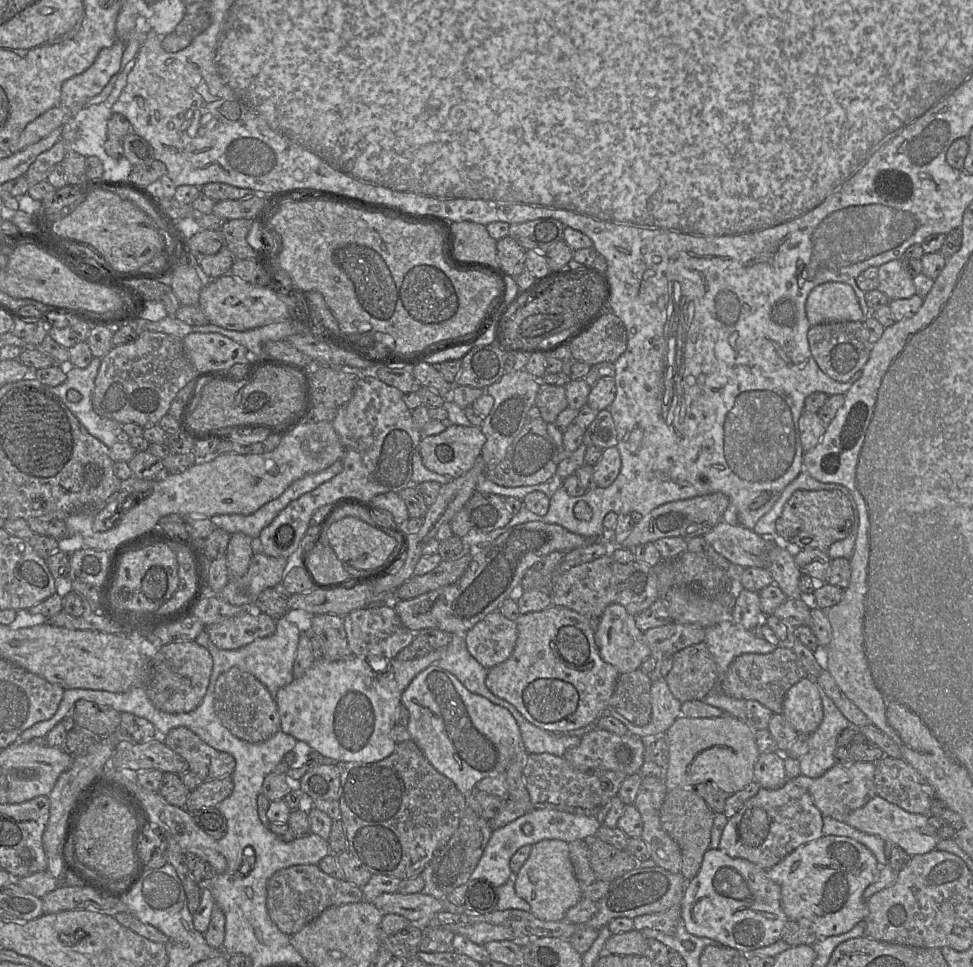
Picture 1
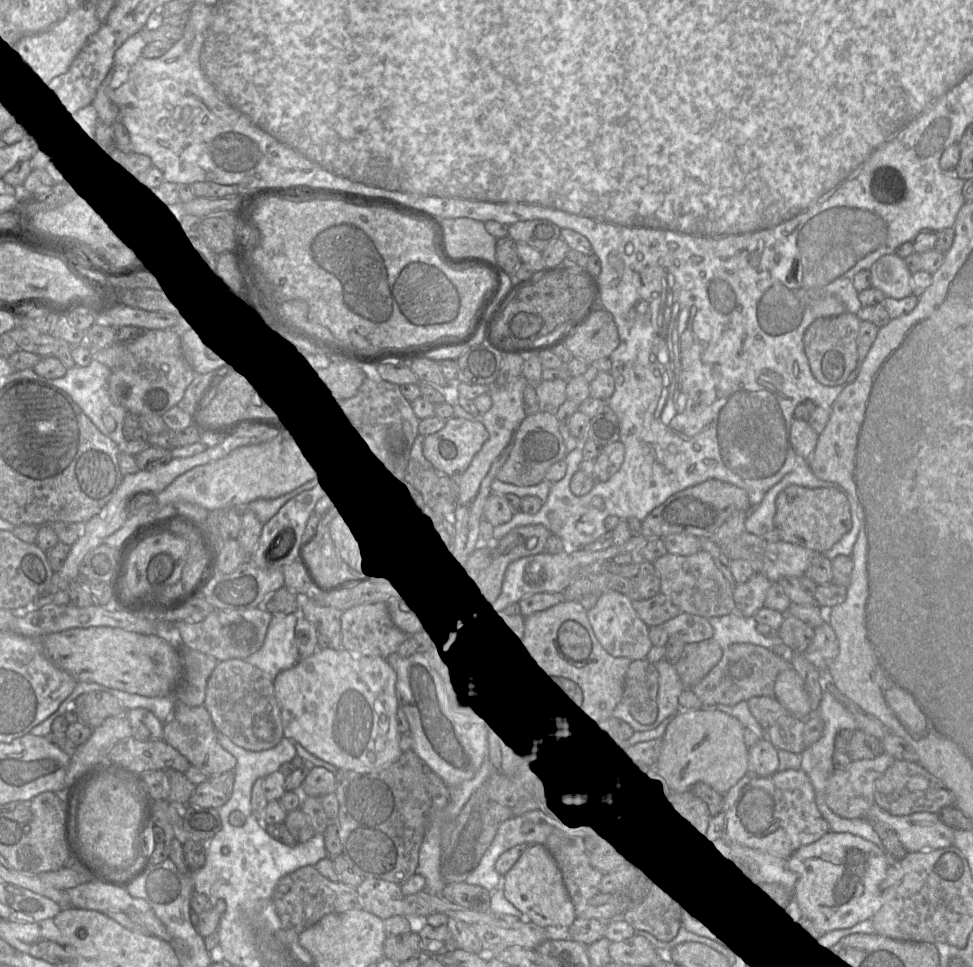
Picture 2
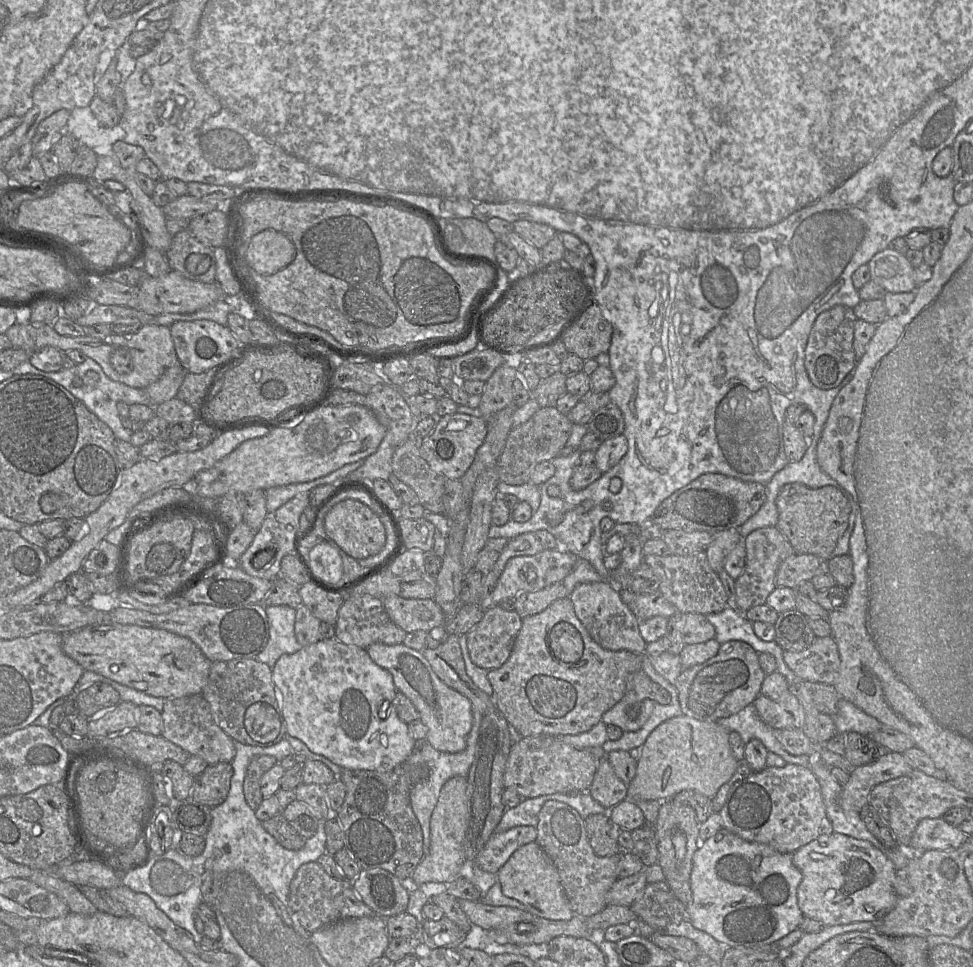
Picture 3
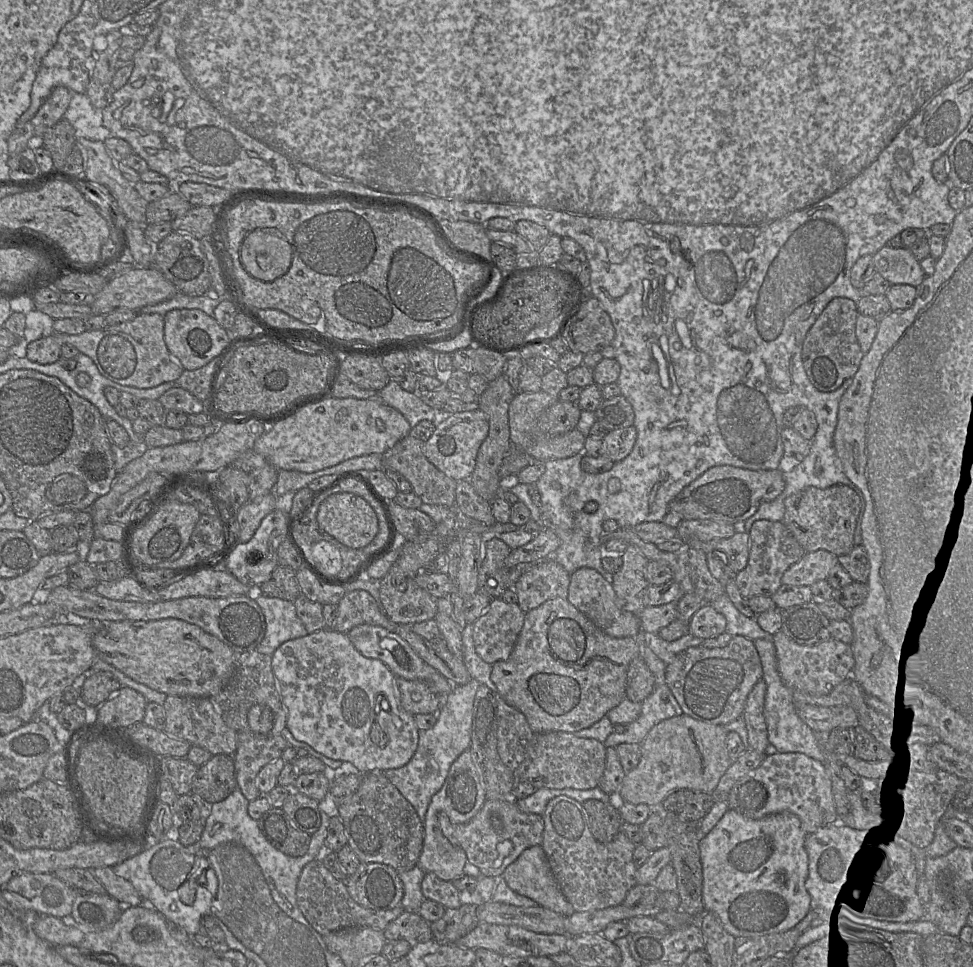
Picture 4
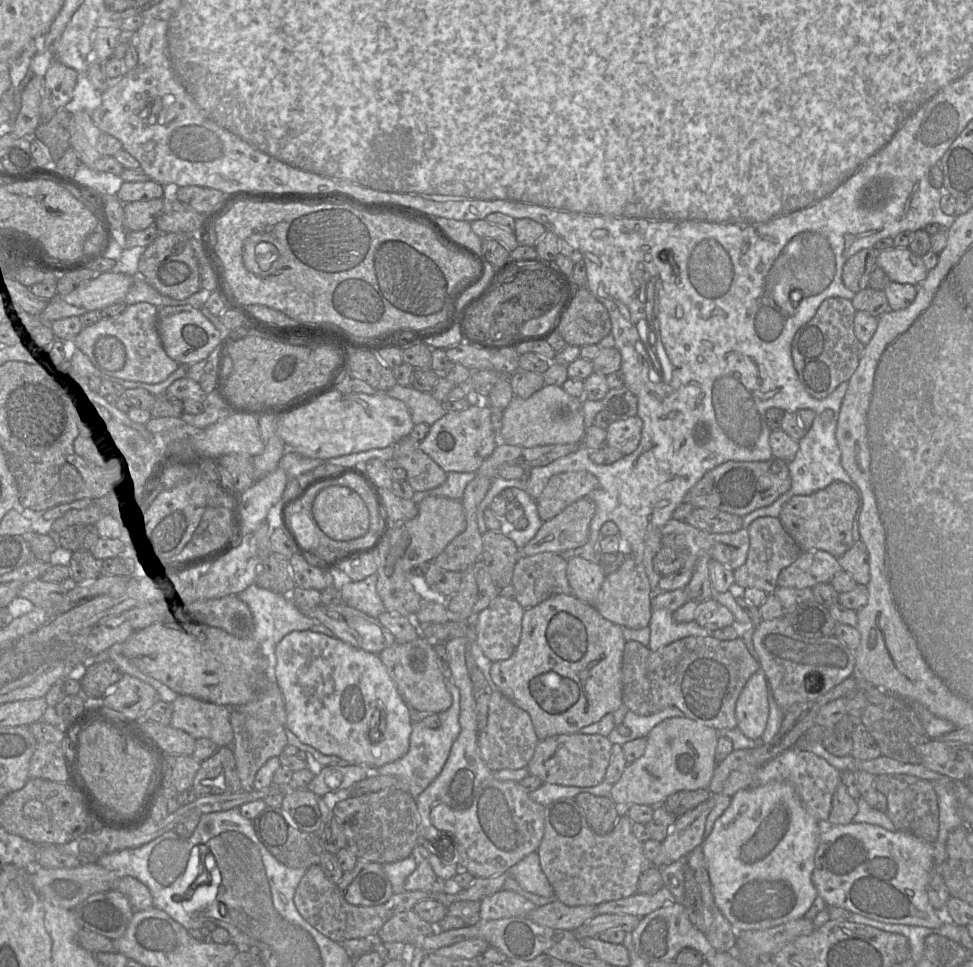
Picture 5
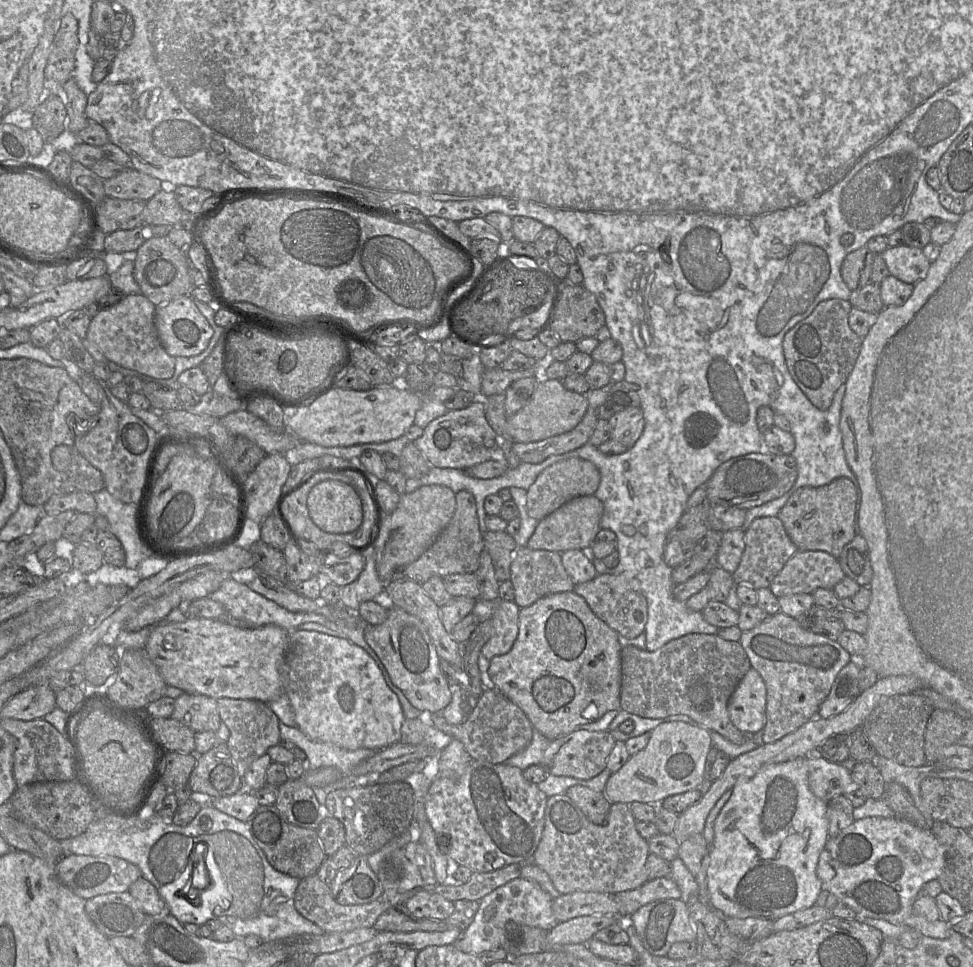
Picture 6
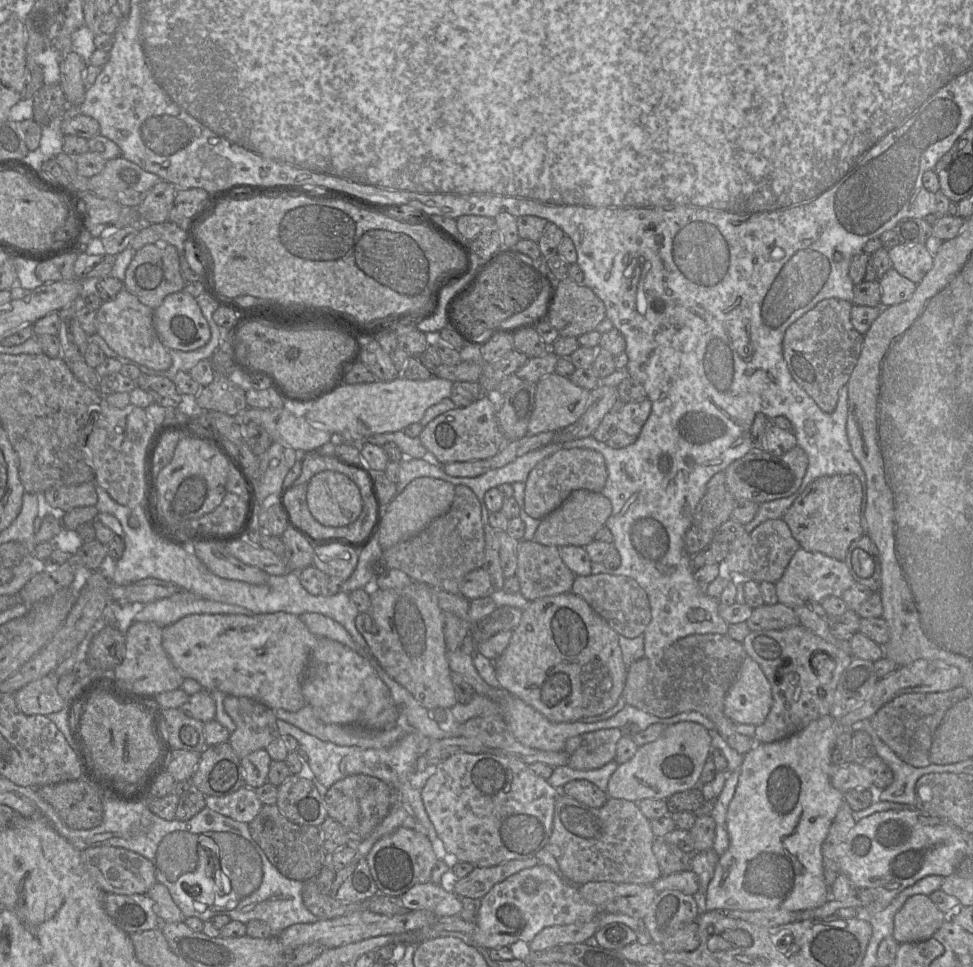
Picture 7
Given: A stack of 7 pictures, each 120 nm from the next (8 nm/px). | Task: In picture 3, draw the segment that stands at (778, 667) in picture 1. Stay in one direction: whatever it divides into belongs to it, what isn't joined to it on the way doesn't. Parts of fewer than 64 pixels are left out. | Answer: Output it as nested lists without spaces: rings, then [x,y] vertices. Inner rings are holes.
[[[732,640],[722,644],[718,653],[706,662],[683,669],[674,685],[683,715],[716,722],[752,704],[761,694],[765,677],[759,653],[744,641]]]

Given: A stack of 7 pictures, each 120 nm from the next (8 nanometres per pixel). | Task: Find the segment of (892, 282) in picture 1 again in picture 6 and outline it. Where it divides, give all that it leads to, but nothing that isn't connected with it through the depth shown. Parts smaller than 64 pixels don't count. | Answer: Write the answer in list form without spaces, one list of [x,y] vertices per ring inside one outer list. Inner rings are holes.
[[[906,245],[888,247],[880,255],[890,275],[912,285],[926,277],[931,264],[921,248]]]

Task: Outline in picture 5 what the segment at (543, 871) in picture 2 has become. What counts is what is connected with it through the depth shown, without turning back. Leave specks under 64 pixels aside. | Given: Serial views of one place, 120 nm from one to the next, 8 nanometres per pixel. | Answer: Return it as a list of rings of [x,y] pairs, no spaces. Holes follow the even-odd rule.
[[[534,851],[506,872],[526,891],[542,897],[553,897],[554,890],[541,869],[539,855]]]

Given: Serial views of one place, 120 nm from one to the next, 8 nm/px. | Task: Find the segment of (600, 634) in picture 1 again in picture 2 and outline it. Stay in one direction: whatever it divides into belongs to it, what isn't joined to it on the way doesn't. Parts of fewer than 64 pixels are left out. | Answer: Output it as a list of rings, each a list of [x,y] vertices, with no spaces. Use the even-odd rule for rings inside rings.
[[[607,591],[599,596],[587,615],[597,640],[611,656],[624,657],[631,661],[647,657],[653,646],[649,638],[650,627],[640,619],[629,597],[617,591]]]

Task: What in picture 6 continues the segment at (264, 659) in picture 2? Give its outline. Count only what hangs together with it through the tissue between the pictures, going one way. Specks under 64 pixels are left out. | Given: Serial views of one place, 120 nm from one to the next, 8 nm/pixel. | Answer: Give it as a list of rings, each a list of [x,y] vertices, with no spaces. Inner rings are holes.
[[[231,577],[226,578],[220,584],[219,588],[212,592],[208,597],[221,603],[231,617],[246,624],[242,625],[242,627],[254,628],[272,624],[279,626],[286,631],[293,631],[303,623],[317,622],[327,628],[338,630],[336,624],[322,615],[309,612],[291,612],[252,590],[246,584],[237,582]]]

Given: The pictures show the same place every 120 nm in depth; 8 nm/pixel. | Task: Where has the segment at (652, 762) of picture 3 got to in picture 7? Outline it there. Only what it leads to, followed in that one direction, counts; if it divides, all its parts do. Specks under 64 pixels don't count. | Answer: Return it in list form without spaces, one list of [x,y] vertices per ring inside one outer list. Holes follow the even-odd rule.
[[[679,722],[665,727],[662,734],[653,742],[638,747],[635,754],[618,765],[609,778],[606,794],[609,798],[638,803],[644,799],[666,800],[672,795],[695,788],[706,759],[712,751],[711,738],[707,730],[694,722]]]

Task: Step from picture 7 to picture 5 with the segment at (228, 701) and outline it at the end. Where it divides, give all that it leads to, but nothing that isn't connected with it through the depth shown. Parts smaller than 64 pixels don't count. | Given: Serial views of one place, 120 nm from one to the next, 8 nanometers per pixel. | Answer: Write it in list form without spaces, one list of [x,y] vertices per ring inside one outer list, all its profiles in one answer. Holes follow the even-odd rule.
[[[235,708],[230,709],[230,723],[234,733],[233,741],[228,745],[234,753],[237,773],[241,782],[241,790],[250,792],[254,789],[257,771],[272,757],[283,754],[288,744],[285,727],[268,721],[257,719],[241,713]]]

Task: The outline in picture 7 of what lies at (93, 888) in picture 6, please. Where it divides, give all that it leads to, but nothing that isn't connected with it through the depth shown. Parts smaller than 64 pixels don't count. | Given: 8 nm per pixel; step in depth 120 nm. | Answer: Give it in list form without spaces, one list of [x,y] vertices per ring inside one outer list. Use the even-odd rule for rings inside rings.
[[[97,846],[81,851],[81,861],[88,874],[104,893],[118,895],[146,894],[157,882],[152,862],[131,850]]]

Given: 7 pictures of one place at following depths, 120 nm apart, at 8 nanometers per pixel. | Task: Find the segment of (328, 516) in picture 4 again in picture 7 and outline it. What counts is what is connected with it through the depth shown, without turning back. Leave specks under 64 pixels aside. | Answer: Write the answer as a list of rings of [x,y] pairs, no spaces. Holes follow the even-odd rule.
[[[330,470],[319,472],[310,479],[307,504],[313,517],[328,527],[347,526],[362,511],[362,497],[355,482]]]

